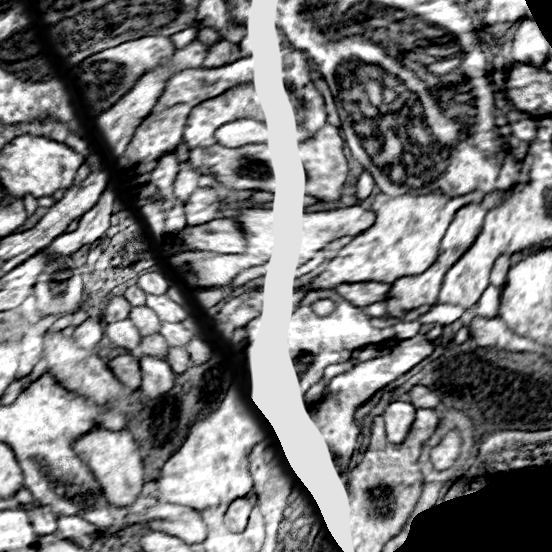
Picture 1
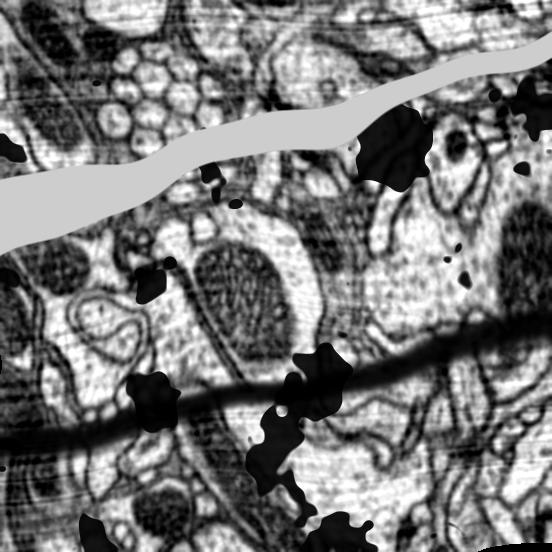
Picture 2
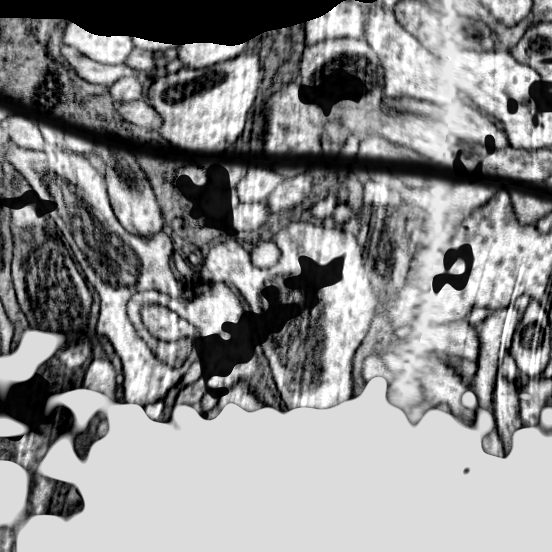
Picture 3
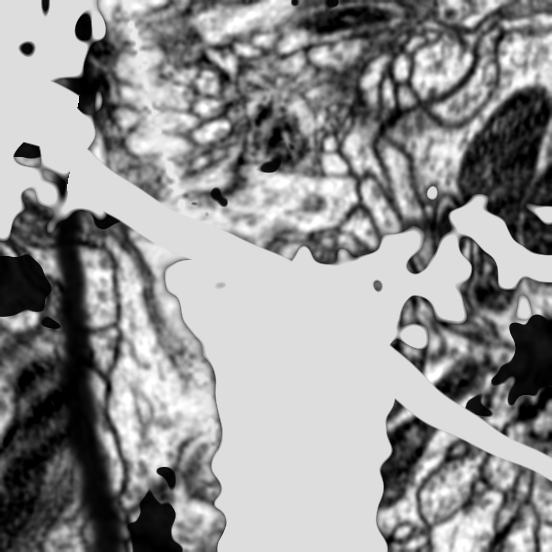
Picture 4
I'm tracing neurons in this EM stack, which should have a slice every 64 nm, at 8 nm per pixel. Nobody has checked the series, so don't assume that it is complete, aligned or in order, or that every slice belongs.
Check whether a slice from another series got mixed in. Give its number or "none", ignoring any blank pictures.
none

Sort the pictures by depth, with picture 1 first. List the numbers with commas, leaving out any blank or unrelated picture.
1, 4, 3, 2

